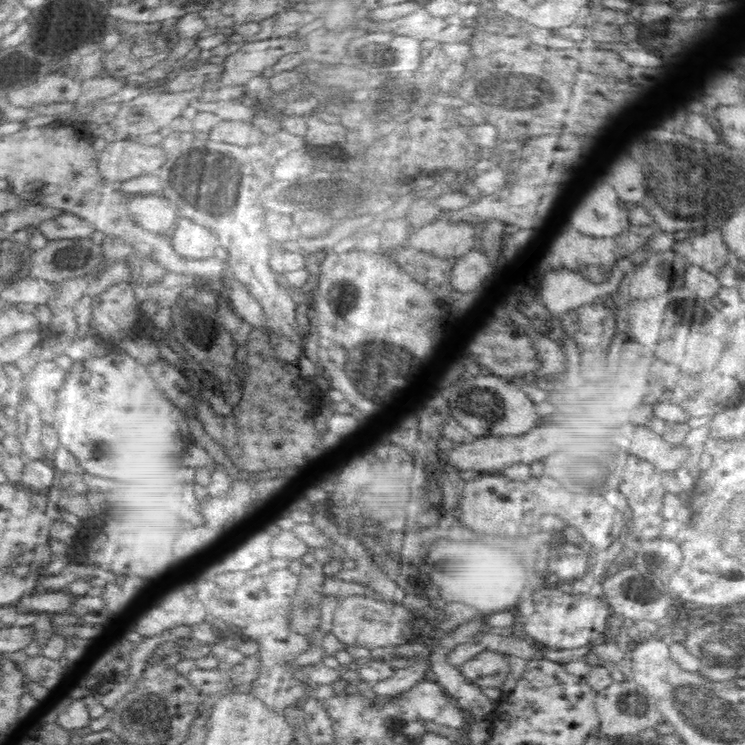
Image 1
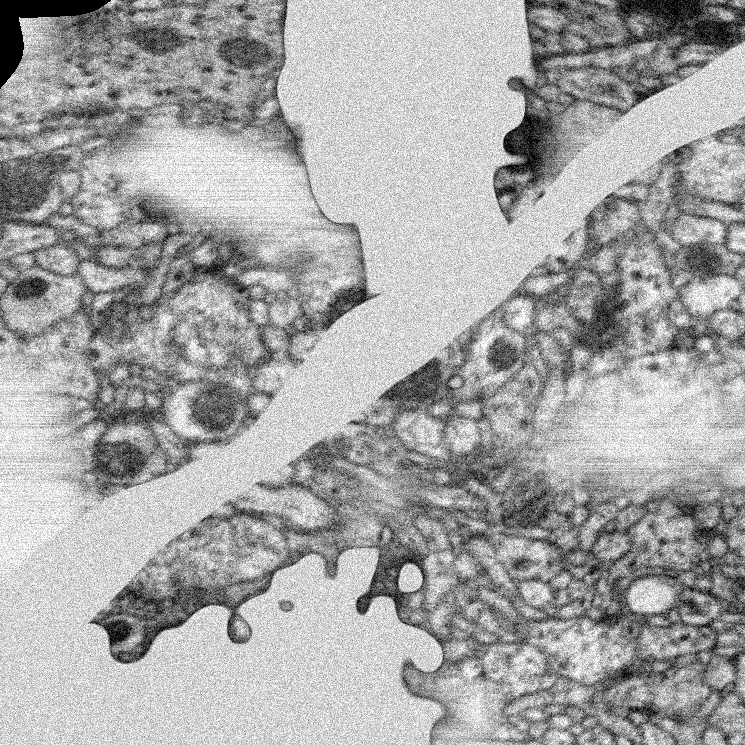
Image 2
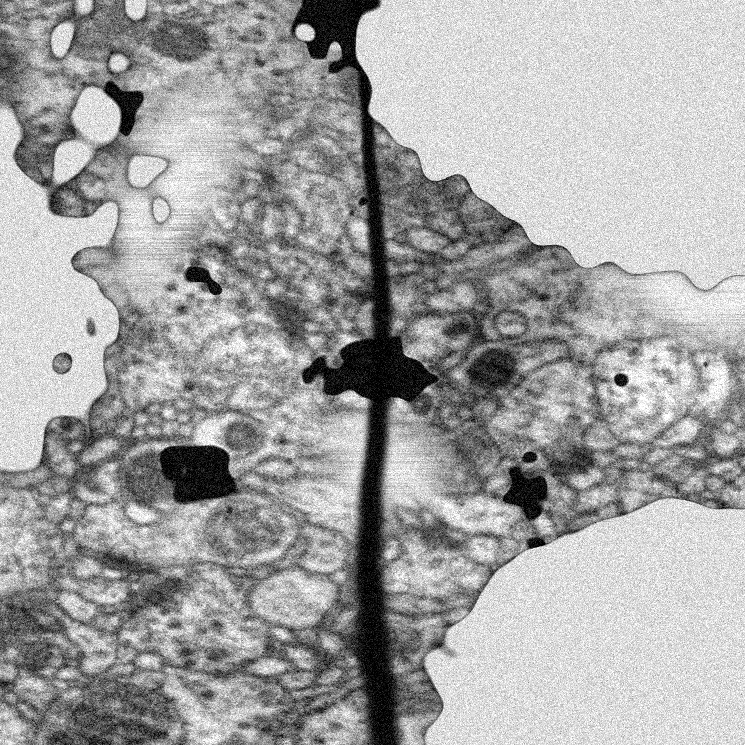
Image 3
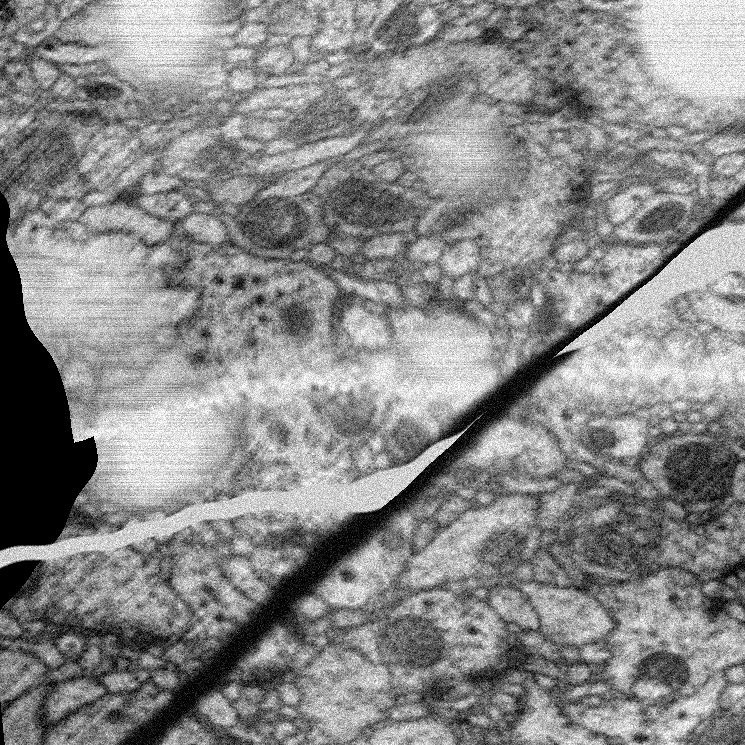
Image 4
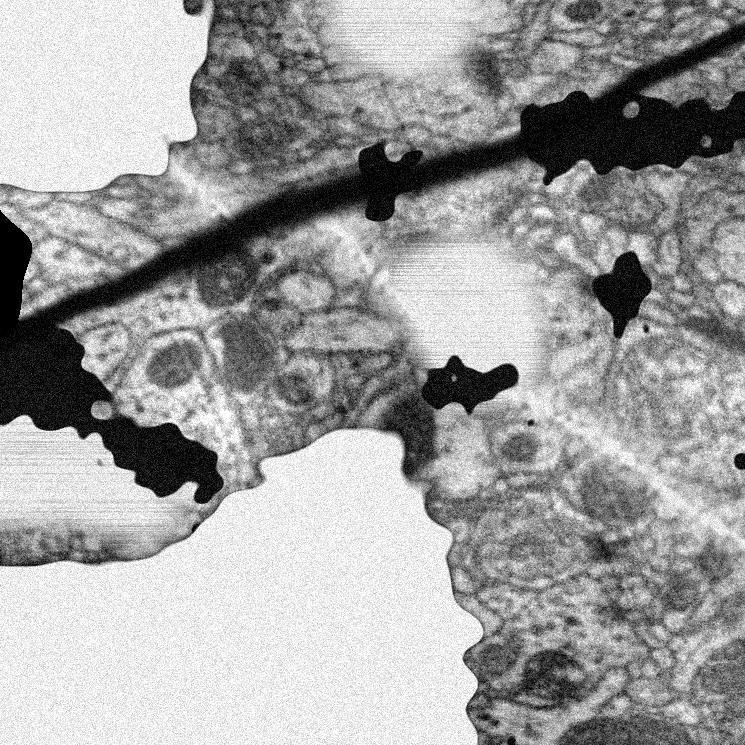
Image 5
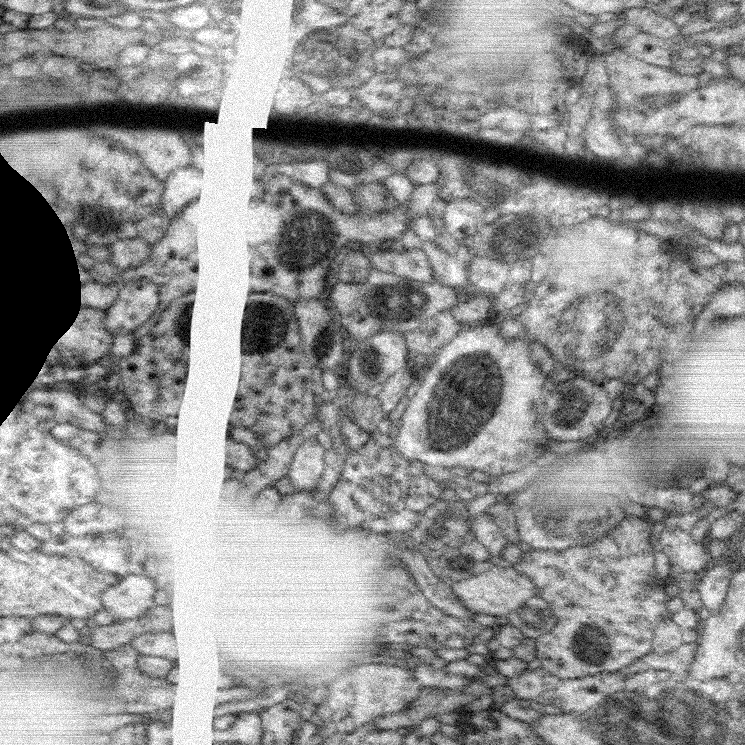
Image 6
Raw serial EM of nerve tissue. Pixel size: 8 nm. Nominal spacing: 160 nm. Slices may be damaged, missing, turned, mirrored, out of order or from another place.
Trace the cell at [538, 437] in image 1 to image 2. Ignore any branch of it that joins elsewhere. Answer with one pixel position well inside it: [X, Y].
[300, 510]

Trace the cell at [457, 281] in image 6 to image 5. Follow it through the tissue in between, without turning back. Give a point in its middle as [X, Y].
[339, 265]

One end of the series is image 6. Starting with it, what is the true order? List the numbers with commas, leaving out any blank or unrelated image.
6, 5, 4, 3, 2, 1

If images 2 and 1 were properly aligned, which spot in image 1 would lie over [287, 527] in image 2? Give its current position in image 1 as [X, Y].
[446, 485]

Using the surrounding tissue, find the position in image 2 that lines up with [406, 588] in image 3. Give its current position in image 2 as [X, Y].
[475, 630]

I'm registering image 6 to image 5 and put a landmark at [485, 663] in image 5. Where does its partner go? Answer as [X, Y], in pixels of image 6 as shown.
[527, 630]

